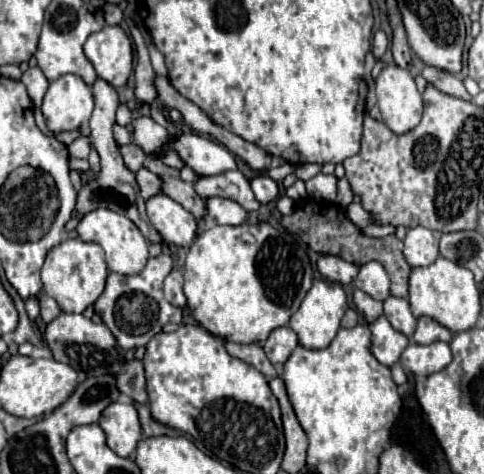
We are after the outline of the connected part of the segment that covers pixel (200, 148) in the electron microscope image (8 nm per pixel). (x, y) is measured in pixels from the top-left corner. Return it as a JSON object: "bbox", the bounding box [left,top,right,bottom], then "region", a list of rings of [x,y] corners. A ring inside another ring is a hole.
{"bbox":[164,132,236,176],"region":[[[184,132],[178,138],[172,138],[164,146],[164,152],[168,150],[174,150],[198,176],[212,176],[236,168],[236,160],[228,148],[194,132]]]}

